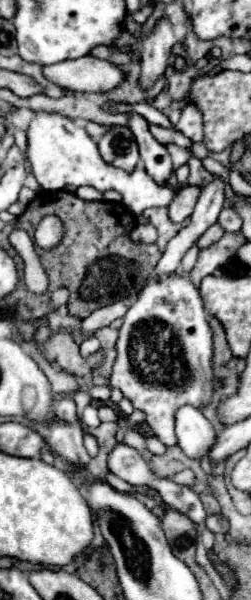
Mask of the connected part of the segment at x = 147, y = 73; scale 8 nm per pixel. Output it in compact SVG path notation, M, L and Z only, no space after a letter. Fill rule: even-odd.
M161 18L155 30L143 38L141 60L130 67L129 75L138 80L143 88L151 88L165 74L175 44L177 38L173 26L165 18Z

